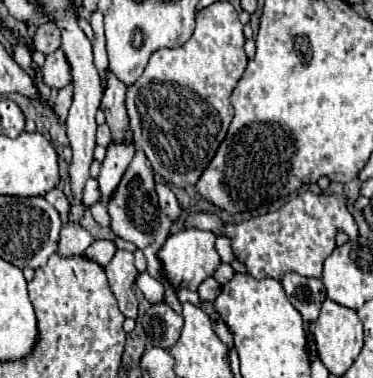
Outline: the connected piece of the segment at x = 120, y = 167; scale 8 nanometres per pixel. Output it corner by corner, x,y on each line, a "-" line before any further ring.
117,141
109,143
107,155
101,163
101,173
99,173
101,201
107,201
107,197
111,197
111,189
119,185
119,177
123,177
133,155
135,155
133,143
117,143

